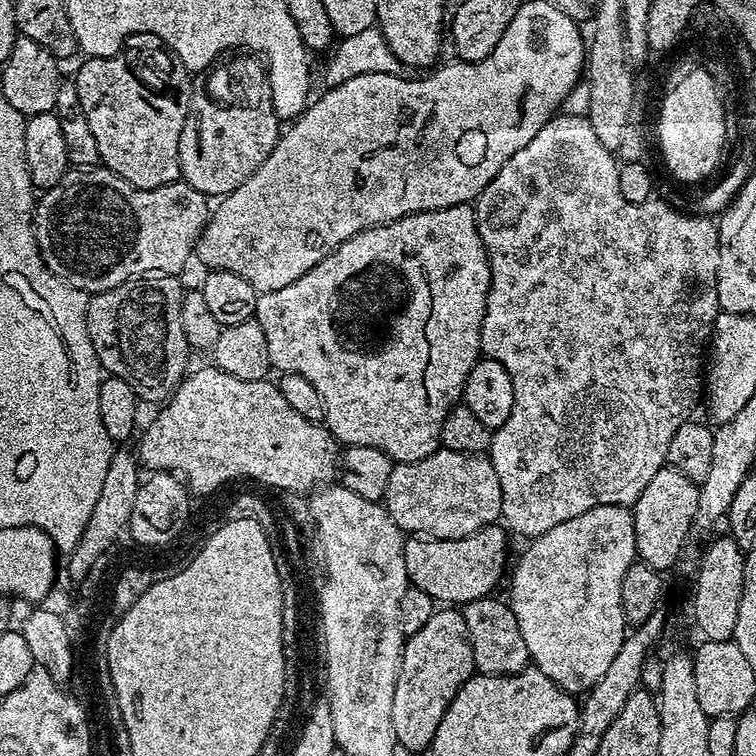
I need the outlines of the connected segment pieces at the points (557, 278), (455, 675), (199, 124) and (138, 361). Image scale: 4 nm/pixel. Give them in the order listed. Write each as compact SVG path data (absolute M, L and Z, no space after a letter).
M557 114L546 122L546 126L542 126L542 130L538 130L538 134L534 134L534 138L530 138L530 142L526 146L522 146L522 150L518 150L518 154L514 154L514 158L510 158L510 162L506 162L506 166L502 166L502 170L498 170L498 174L492 179L490 186L486 186L482 190L482 194L477 196L474 201L476 225L484 242L484 248L488 252L488 261L492 271L492 285L488 291L488 306L484 311L484 321L480 327L480 350L487 359L502 362L502 366L506 366L506 374L510 374L510 382L514 382L514 410L510 410L510 418L506 418L506 422L502 422L502 426L493 431L492 442L488 451L489 460L494 466L495 474L498 475L499 486L502 487L501 519L513 535L516 533L520 536L528 536L527 538L538 537L546 530L558 526L559 523L569 521L570 518L576 518L587 510L592 510L594 506L622 505L631 507L636 503L646 486L650 484L654 474L658 474L658 470L665 467L670 438L674 438L678 426L689 423L691 416L688 415L695 410L696 399L699 396L701 399L702 396L702 377L706 372L706 349L710 344L712 323L716 320L716 313L720 311L720 303L718 302L720 234L717 225L711 219L702 216L689 216L676 208L671 208L660 198L650 199L645 204L626 202L626 198L622 198L622 190L618 190L619 173L620 164L613 149L602 146L602 142L598 142L598 137L594 135L594 126L590 126L590 122L585 117Z
M452 606L441 607L430 618L430 622L426 622L426 626L418 630L418 634L407 637L404 641L404 653L398 670L398 686L394 686L392 721L396 743L406 746L406 750L410 750L413 754L420 754L427 750L438 730L438 722L442 722L442 714L446 714L454 694L458 694L460 687L473 676L475 667L463 611Z
M240 60L219 64L209 67L203 73L204 81L201 84L200 81L193 83L186 122L182 126L182 138L178 142L183 183L209 198L223 198L238 190L238 186L242 186L242 182L246 182L246 178L250 178L256 173L258 166L262 166L262 162L270 158L282 135L282 121L274 110L265 65L243 64Z
M163 274L137 276L134 280L122 282L122 286L114 286L105 292L89 295L88 298L86 330L90 334L94 354L98 354L101 369L109 376L122 378L122 382L130 382L134 394L141 401L149 400L155 406L163 405L171 397L190 368L190 349L186 333L182 331L182 298L186 288L178 281L176 276Z

